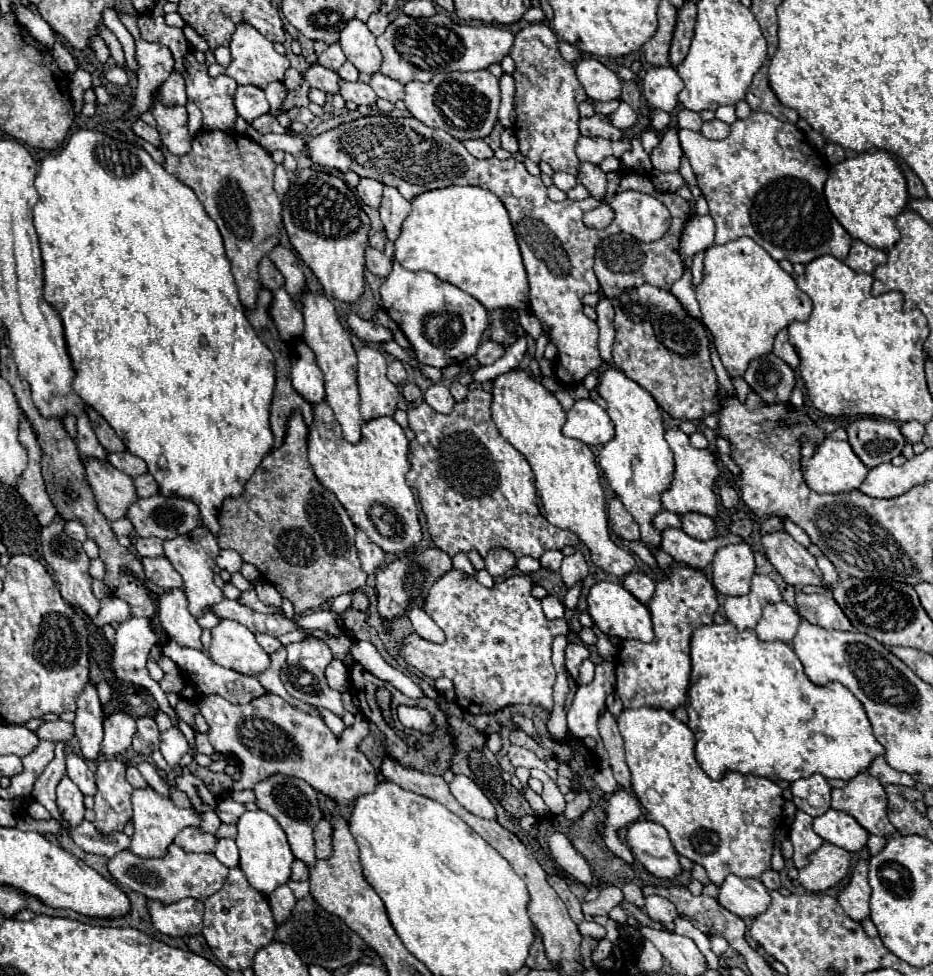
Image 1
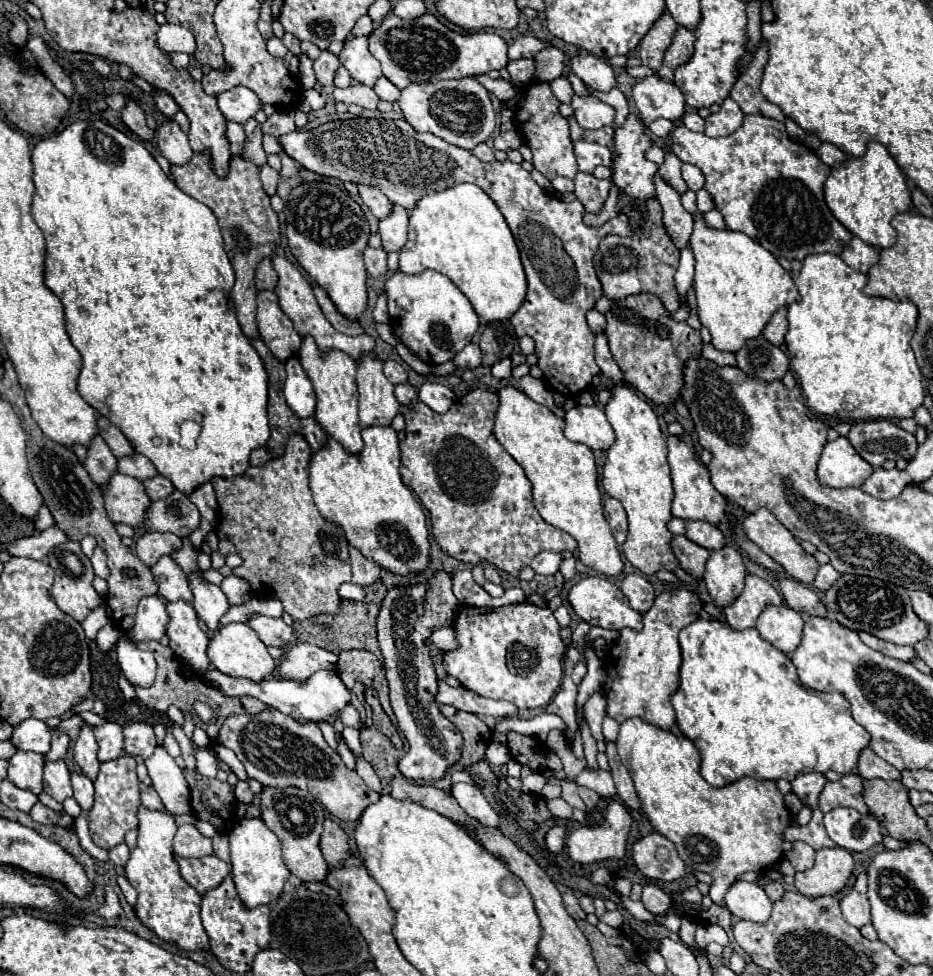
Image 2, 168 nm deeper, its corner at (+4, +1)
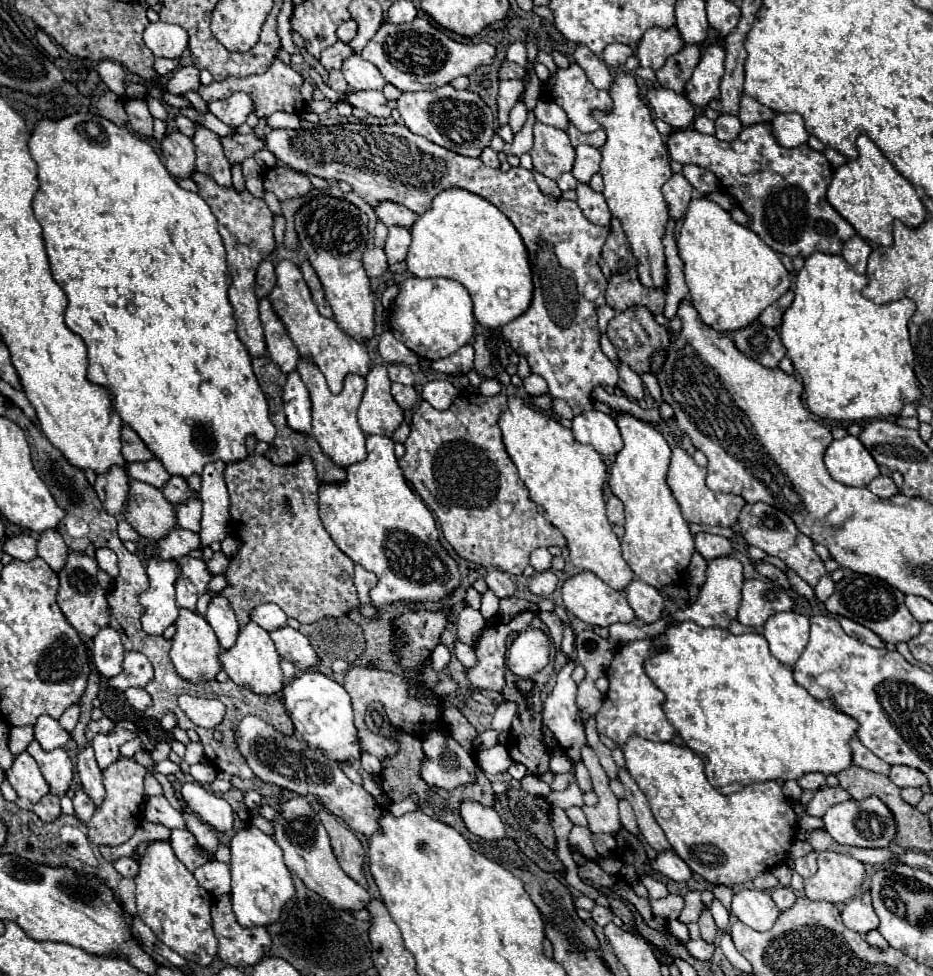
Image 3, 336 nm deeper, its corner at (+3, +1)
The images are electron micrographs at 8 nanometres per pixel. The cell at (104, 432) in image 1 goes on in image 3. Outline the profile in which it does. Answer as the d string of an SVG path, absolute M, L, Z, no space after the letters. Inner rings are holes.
M124 425L124 429L122 429L122 443L124 443L122 453L124 453L124 459L128 463L134 463L134 461L150 461L150 459L156 457L144 445L144 441L136 435L136 431L132 427L128 427L128 425Z

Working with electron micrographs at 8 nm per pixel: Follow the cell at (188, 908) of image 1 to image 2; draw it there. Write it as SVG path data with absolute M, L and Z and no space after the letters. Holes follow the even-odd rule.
M139 807L139 839L137 847L131 851L131 857L125 865L125 877L139 893L137 897L137 917L139 921L155 931L157 937L163 941L171 941L181 949L195 951L195 949L209 949L207 933L201 925L199 907L201 907L201 895L183 881L179 875L179 867L173 861L173 849L171 841L177 833L177 825L171 813L167 811L149 811L147 807Z

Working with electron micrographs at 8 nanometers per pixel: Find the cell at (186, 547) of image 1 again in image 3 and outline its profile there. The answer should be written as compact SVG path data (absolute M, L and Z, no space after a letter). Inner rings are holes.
M214 595L204 617L210 623L210 627L214 629L216 637L220 639L222 649L226 651L226 649L234 647L240 627L238 627L238 621L236 621L236 615L234 615L234 609L230 607L230 603L224 597Z

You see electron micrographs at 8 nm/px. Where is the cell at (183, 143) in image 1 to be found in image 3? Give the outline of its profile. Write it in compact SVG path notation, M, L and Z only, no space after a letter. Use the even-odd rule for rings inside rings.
M180 131L168 133L162 141L162 155L166 159L168 173L178 179L188 179L196 171L196 155L194 155L194 143L190 137L182 135Z

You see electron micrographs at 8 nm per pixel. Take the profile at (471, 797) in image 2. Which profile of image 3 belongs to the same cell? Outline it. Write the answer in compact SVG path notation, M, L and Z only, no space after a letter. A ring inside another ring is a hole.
M466 801L460 807L460 815L466 823L466 827L482 837L482 839L502 839L506 837L506 829L494 807L484 807L474 801Z

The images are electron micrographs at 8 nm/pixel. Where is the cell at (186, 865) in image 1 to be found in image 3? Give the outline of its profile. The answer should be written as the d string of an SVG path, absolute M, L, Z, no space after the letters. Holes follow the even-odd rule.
M208 861L206 865L198 867L194 871L196 881L212 895L220 897L230 891L230 869L226 863L220 861Z

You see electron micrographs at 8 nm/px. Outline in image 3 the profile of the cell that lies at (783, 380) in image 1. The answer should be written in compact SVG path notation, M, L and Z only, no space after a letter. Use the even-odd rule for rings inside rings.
M760 321L734 331L732 339L746 357L762 363L764 367L776 367L786 355L778 331L772 327L764 327Z

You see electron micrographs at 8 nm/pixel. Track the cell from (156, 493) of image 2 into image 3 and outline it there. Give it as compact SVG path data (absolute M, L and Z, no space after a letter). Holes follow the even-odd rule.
M174 475L174 477L170 479L170 483L166 483L166 487L162 487L162 493L164 493L164 497L166 497L170 503L174 503L174 505L198 497L198 493L188 487L186 479L184 479L184 477L178 477L178 475Z

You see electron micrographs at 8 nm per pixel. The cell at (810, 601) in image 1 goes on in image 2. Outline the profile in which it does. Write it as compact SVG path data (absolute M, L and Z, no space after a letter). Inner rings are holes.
M791 577L779 579L779 585L781 585L783 599L791 609L795 609L799 613L805 611L811 617L827 617L827 613L829 613L827 607L823 605L819 595L811 587L805 587L803 583L799 583Z

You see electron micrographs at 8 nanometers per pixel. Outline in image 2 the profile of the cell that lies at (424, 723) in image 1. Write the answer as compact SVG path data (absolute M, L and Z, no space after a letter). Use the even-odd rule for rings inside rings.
M437 571L429 581L419 585L407 585L407 587L391 587L381 603L379 615L377 615L377 639L383 653L383 665L385 675L389 681L389 699L393 713L397 715L399 729L405 733L409 741L409 753L399 761L399 771L407 779L423 779L423 781L437 781L445 775L445 769L451 767L461 757L463 737L461 731L455 729L451 721L443 717L437 703L433 701L433 695L437 693L437 675L429 659L429 651L425 647L425 639L431 635L433 627L449 627L453 623L453 611L457 611L459 601L451 591L451 575L445 571Z

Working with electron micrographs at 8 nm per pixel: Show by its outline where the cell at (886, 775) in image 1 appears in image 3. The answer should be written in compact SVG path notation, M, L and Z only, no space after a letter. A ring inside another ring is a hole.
M856 737L850 739L850 749L852 749L852 761L854 761L854 765L860 765L860 767L866 767L870 771L888 775L890 765L886 761L882 761L880 757L876 757L870 749L866 749Z

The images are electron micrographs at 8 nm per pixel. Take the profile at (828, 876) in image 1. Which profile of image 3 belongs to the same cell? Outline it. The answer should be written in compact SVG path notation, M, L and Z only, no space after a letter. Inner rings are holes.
M832 851L818 853L818 871L806 879L804 893L808 899L844 903L860 893L866 877L864 865L852 857L838 855Z

